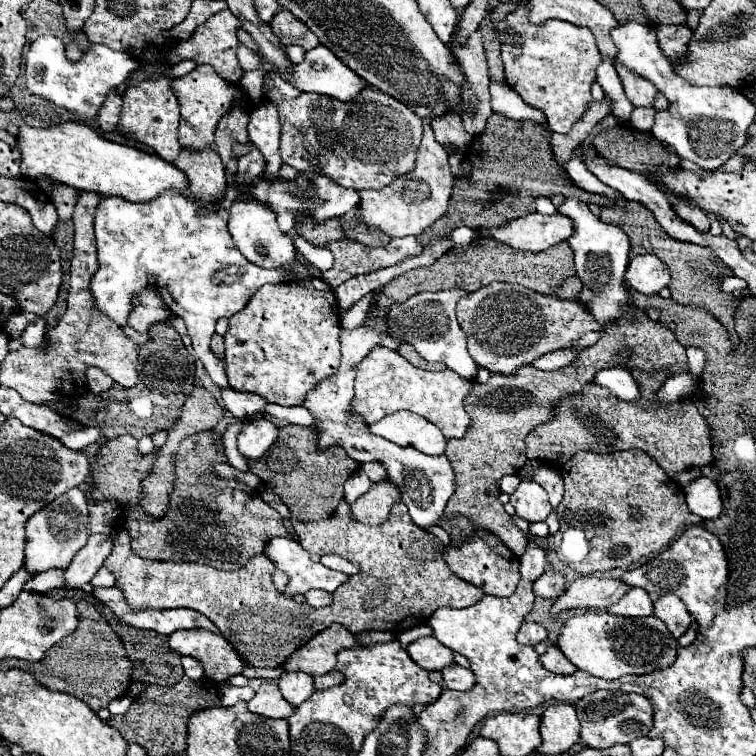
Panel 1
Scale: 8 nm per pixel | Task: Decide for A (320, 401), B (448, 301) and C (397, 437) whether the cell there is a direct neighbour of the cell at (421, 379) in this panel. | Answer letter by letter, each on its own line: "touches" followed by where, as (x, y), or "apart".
A: touches (353, 387)
B: touches (459, 374)
C: touches (416, 414)

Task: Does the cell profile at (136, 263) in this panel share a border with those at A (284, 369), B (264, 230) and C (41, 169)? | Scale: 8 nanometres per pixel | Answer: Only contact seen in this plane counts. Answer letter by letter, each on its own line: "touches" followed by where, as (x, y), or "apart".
A: touches (250, 299)
B: touches (238, 247)
C: touches (148, 200)

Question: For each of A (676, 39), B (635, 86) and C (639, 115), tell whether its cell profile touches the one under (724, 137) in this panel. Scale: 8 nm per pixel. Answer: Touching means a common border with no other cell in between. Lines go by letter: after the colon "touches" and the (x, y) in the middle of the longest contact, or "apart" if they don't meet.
A: touches (661, 50)
B: touches (637, 74)
C: touches (653, 121)

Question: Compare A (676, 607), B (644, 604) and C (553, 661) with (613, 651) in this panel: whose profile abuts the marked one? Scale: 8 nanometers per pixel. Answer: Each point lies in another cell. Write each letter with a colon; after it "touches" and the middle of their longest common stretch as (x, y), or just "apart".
A: touches (665, 625)
B: touches (627, 616)
C: touches (566, 657)

